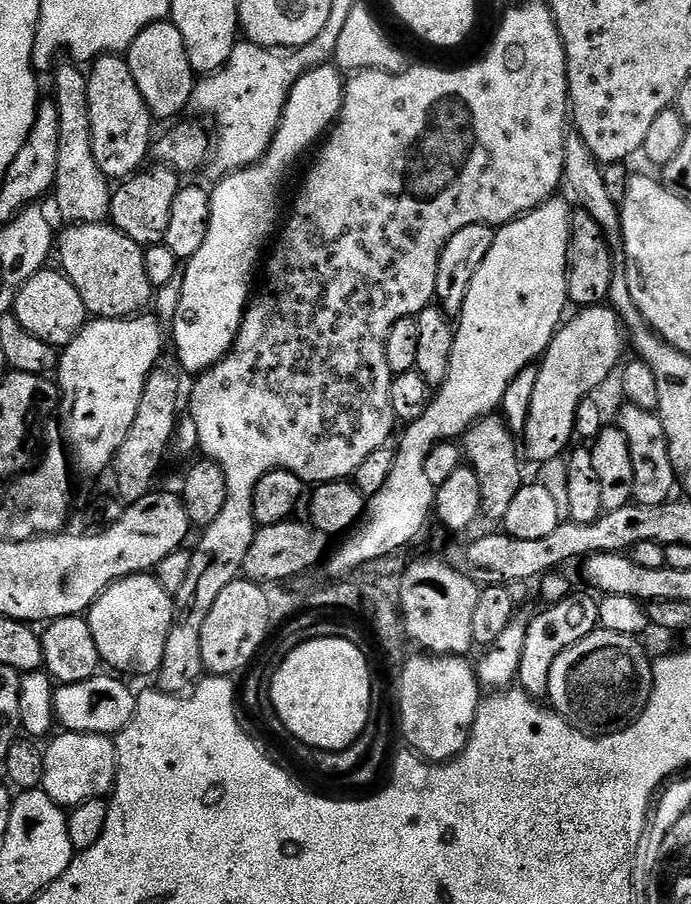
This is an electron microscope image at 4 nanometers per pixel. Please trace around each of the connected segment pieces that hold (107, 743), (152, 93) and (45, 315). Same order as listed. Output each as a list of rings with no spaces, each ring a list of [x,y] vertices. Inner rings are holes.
[[[65,732],[47,741],[42,790],[55,804],[75,806],[87,800],[102,800],[116,787],[116,741],[89,732]]]
[[[171,22],[152,24],[140,32],[129,46],[126,59],[134,82],[138,82],[138,90],[157,121],[168,120],[191,105],[198,80],[186,54],[186,42],[182,42],[182,34],[178,34]]]
[[[45,267],[43,272],[34,274],[34,278],[30,278],[30,282],[22,286],[22,290],[18,290],[14,314],[18,322],[22,322],[22,326],[26,326],[30,334],[34,334],[34,338],[42,338],[42,342],[63,350],[84,328],[90,314],[82,302],[82,294],[78,294],[63,271],[53,268]]]

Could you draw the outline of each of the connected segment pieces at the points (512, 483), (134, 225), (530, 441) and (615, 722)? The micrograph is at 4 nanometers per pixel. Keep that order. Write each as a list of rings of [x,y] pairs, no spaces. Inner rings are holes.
[[[493,414],[477,420],[462,437],[462,452],[474,474],[478,474],[478,486],[484,499],[483,511],[487,515],[489,512],[496,522],[503,521],[506,510],[510,510],[510,502],[514,502],[514,494],[518,494],[522,486],[522,479],[520,480],[522,452],[518,447],[517,437],[509,430],[503,415]]]
[[[150,168],[127,177],[112,194],[112,227],[141,246],[151,246],[163,241],[166,226],[170,226],[170,210],[174,206],[174,198],[178,198],[182,187],[181,177],[171,168]]]
[[[584,306],[572,321],[561,327],[552,339],[552,345],[544,353],[538,364],[540,377],[534,386],[534,402],[530,402],[530,418],[522,433],[522,448],[536,464],[548,464],[556,460],[560,455],[569,451],[568,443],[574,440],[576,431],[576,415],[578,406],[584,401],[585,396],[593,395],[599,384],[608,380],[612,371],[621,367],[624,356],[624,344],[626,348],[626,329],[617,313],[608,306]]]
[[[597,628],[586,638],[582,638],[574,646],[562,650],[550,666],[550,686],[548,687],[547,703],[568,723],[580,732],[589,736],[613,736],[631,728],[646,711],[648,699],[654,694],[654,664],[648,661],[641,641],[635,636],[614,634],[605,628]]]

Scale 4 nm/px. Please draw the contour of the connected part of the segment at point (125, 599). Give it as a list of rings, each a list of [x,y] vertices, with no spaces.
[[[155,575],[127,576],[125,580],[111,584],[93,602],[86,613],[86,619],[94,634],[94,646],[98,646],[100,659],[107,667],[109,664],[110,667],[117,668],[117,670],[112,669],[117,673],[129,672],[132,676],[148,676],[151,672],[153,675],[159,673],[166,654],[166,642],[174,619],[174,596],[157,582]]]

